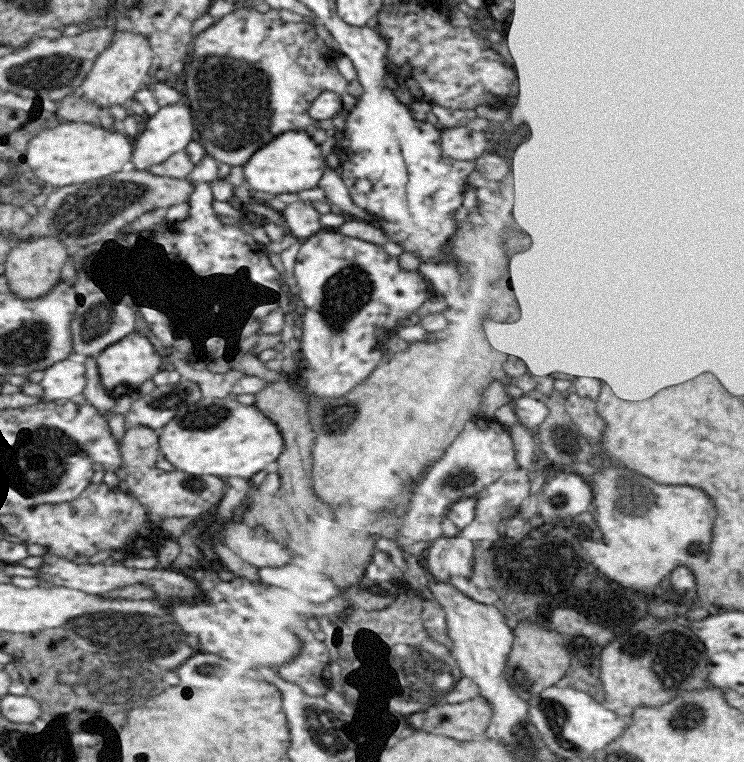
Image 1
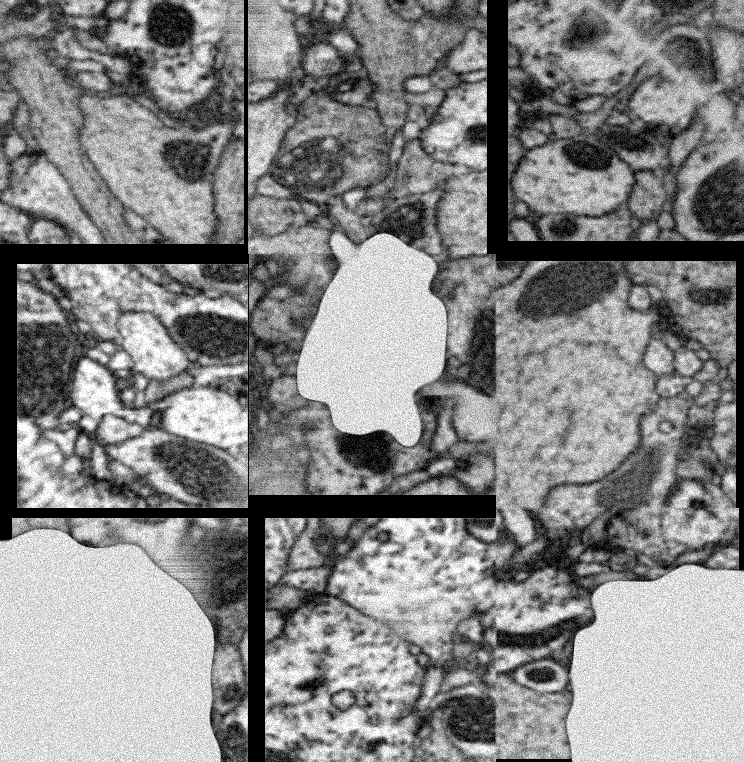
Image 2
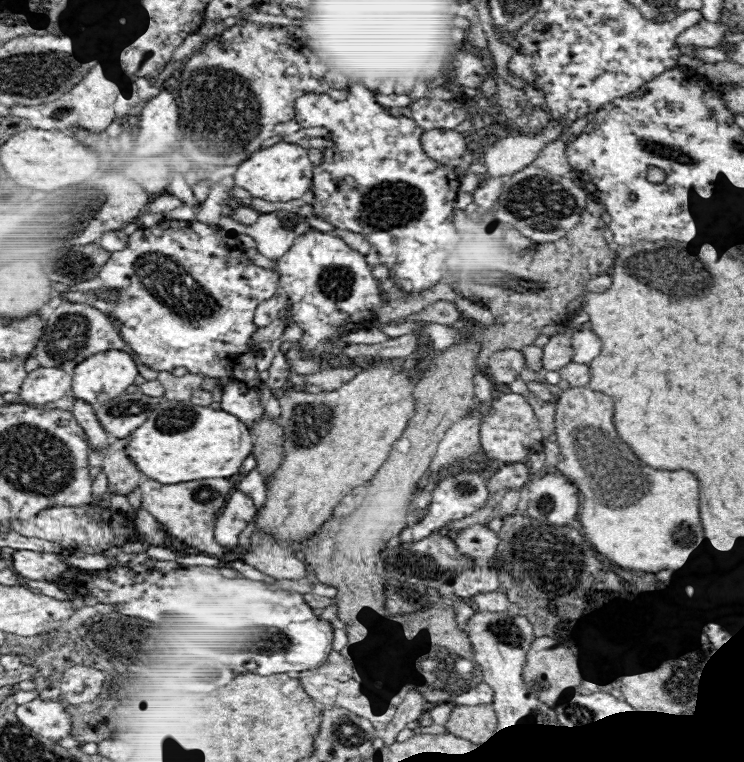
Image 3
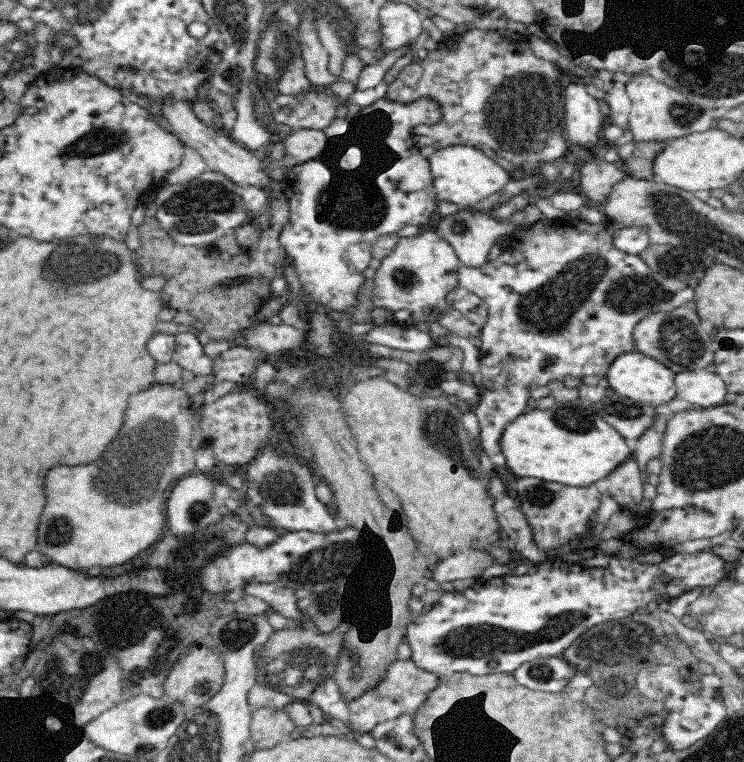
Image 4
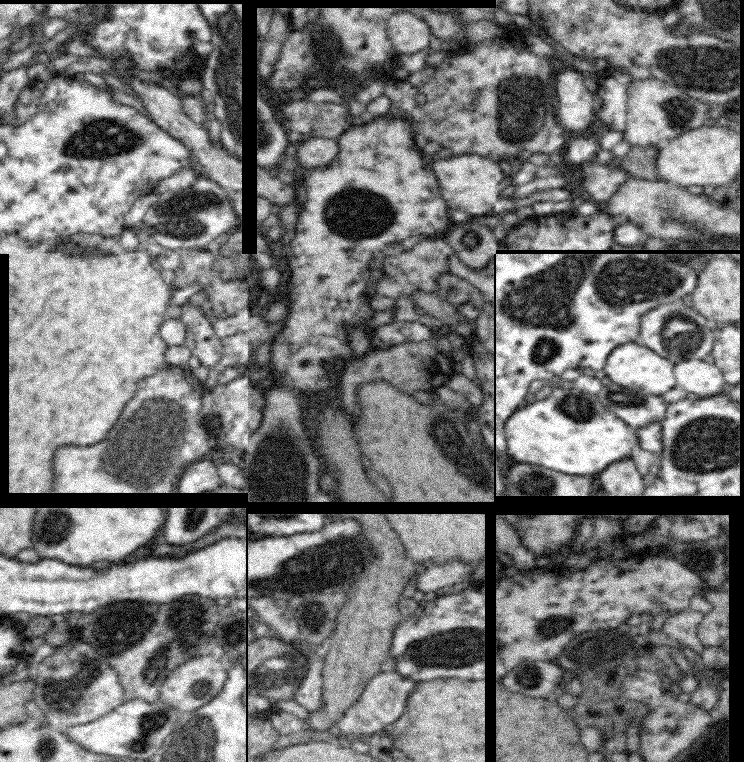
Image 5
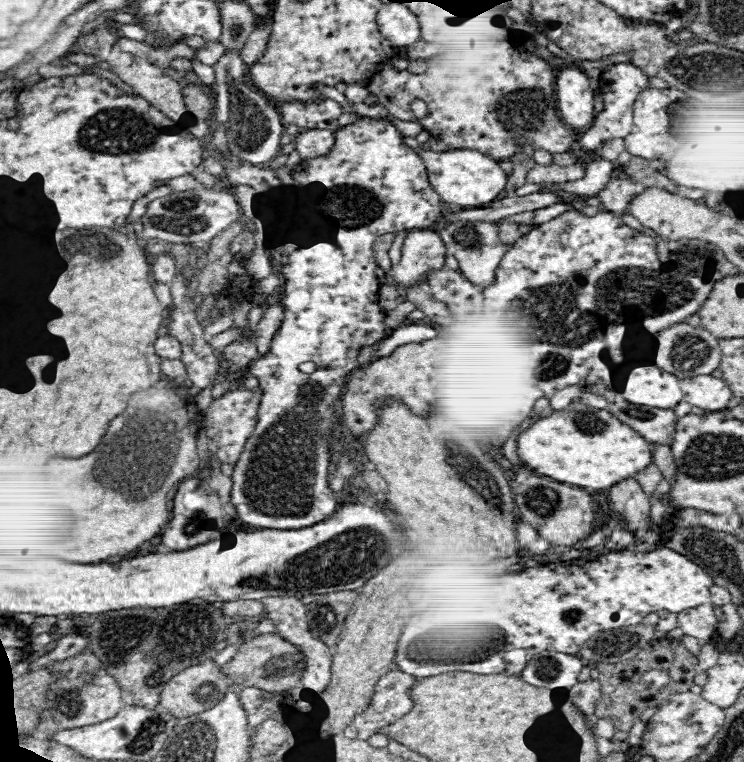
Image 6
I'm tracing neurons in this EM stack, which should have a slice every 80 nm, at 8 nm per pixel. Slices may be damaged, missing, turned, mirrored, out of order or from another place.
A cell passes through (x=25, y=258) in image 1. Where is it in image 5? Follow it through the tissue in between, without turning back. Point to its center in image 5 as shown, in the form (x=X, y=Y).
(x=727, y=291)

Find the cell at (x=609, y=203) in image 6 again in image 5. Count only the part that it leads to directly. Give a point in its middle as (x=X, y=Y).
(x=599, y=179)

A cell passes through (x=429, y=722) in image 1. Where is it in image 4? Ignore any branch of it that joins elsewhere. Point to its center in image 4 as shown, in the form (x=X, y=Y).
(x=270, y=726)

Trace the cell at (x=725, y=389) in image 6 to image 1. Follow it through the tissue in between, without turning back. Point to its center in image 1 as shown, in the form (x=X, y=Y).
(x=66, y=379)

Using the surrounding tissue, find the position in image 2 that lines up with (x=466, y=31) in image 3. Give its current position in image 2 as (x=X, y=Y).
(x=271, y=277)

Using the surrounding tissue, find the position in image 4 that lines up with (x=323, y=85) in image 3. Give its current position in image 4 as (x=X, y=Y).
(x=420, y=85)

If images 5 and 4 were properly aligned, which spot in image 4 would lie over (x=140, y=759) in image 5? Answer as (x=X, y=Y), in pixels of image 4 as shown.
(x=143, y=759)

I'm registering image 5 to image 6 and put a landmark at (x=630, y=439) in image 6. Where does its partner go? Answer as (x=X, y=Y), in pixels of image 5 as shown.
(x=626, y=427)

